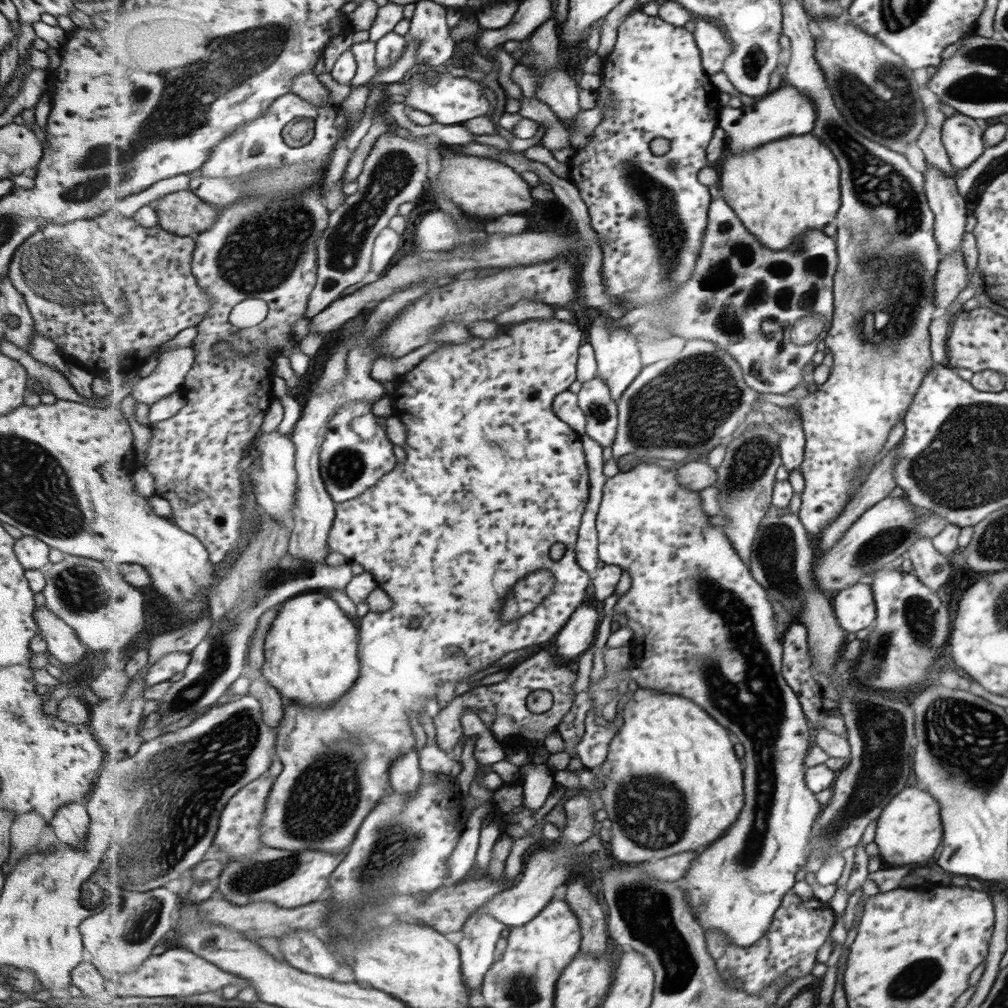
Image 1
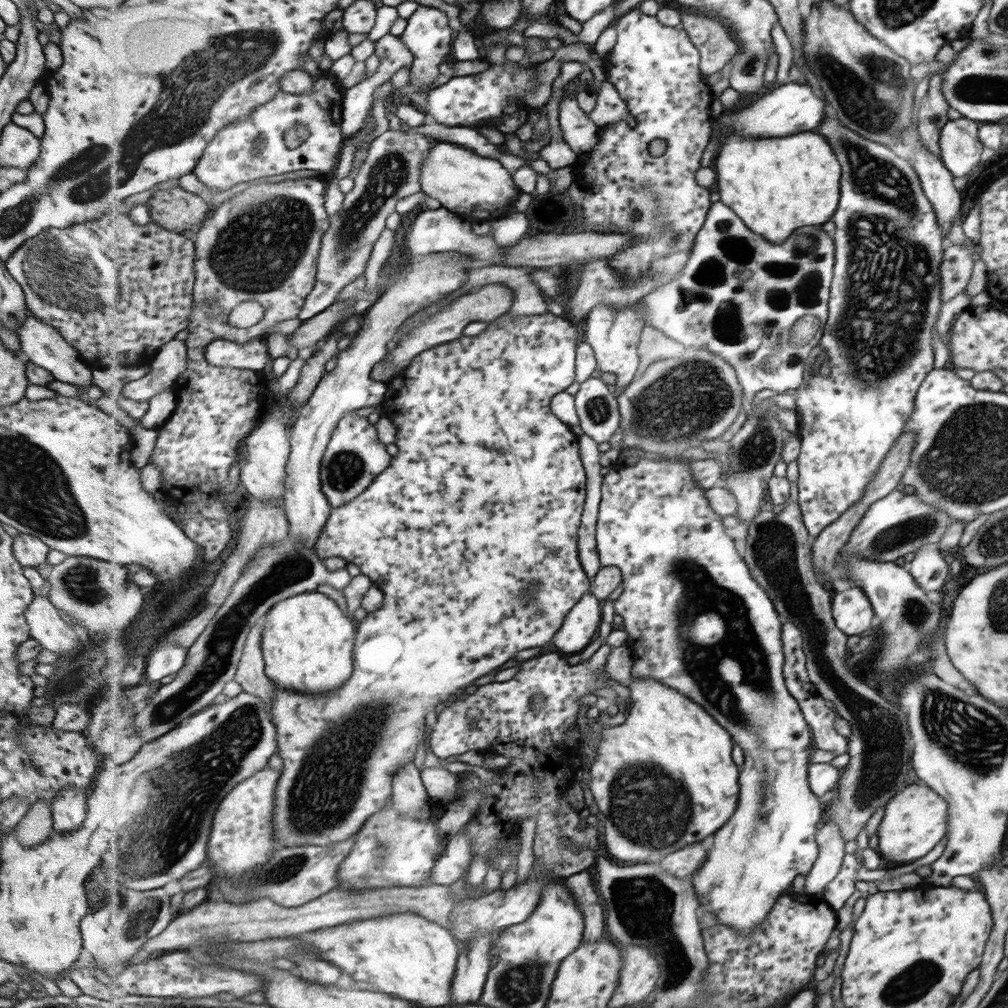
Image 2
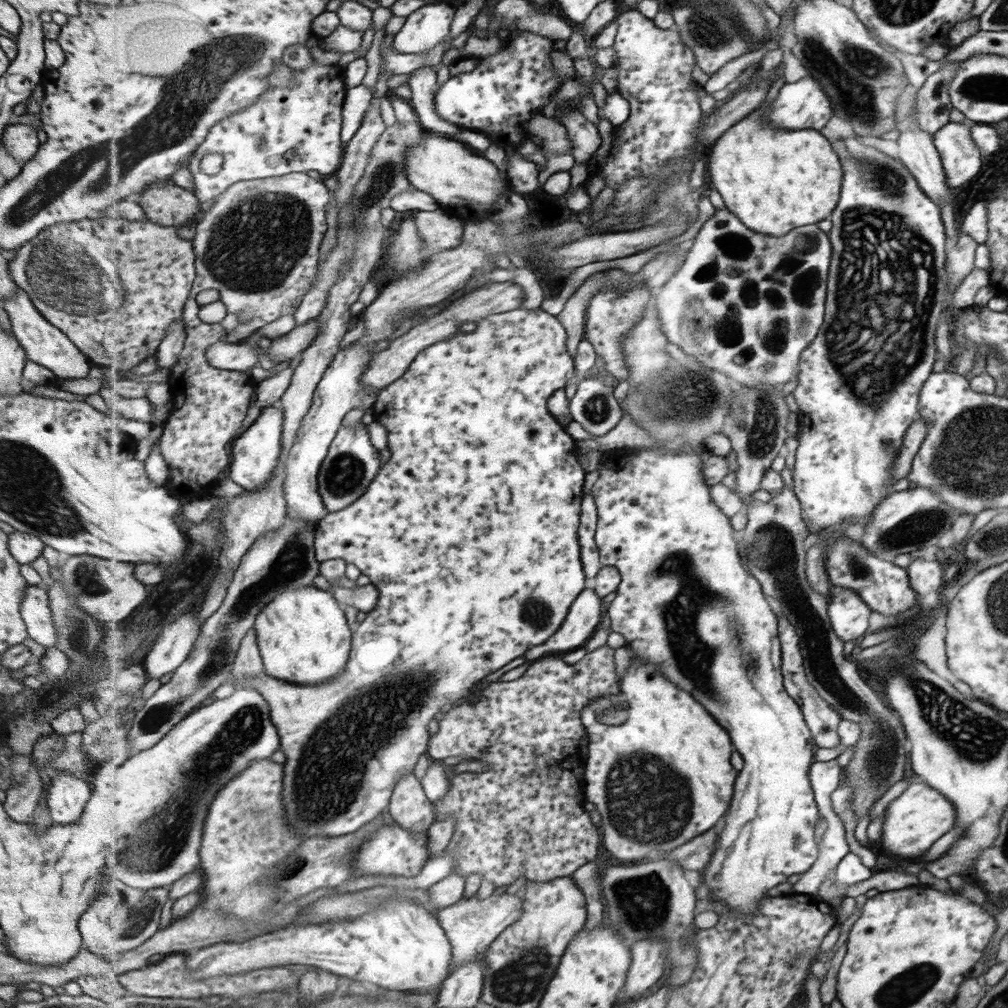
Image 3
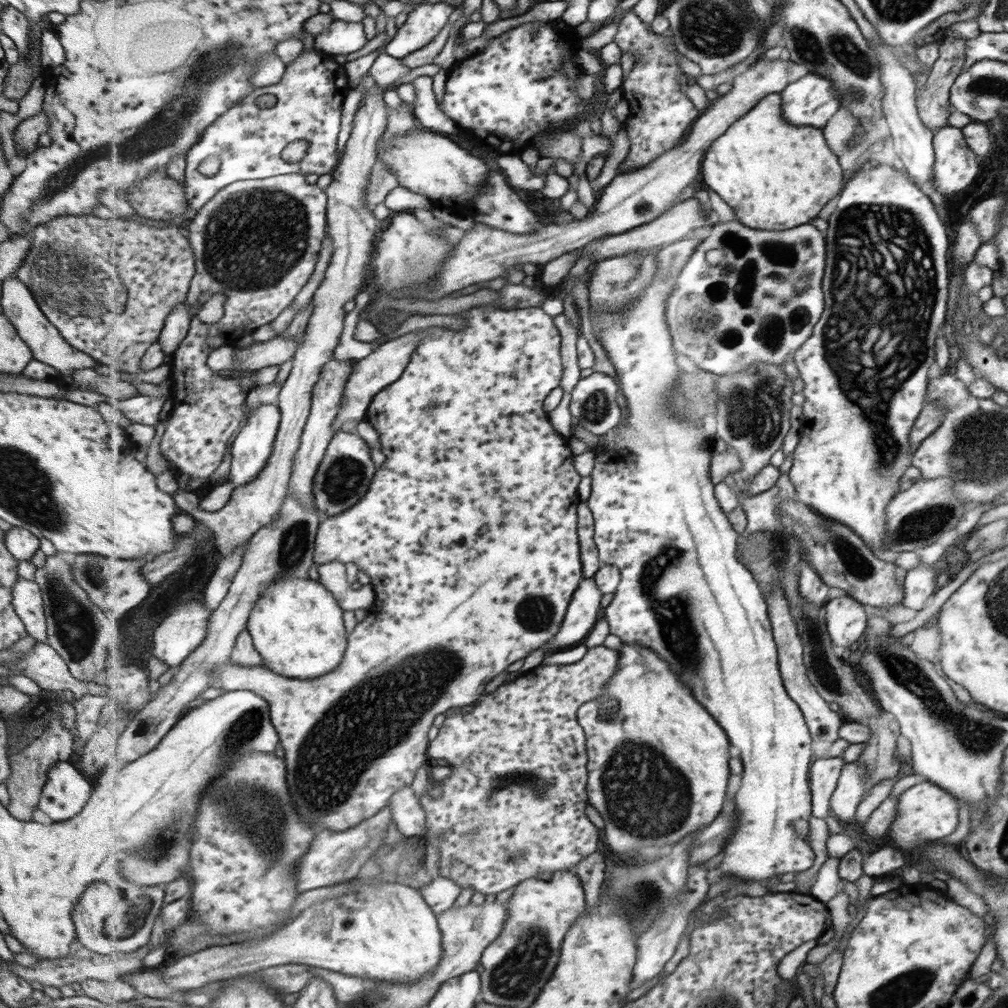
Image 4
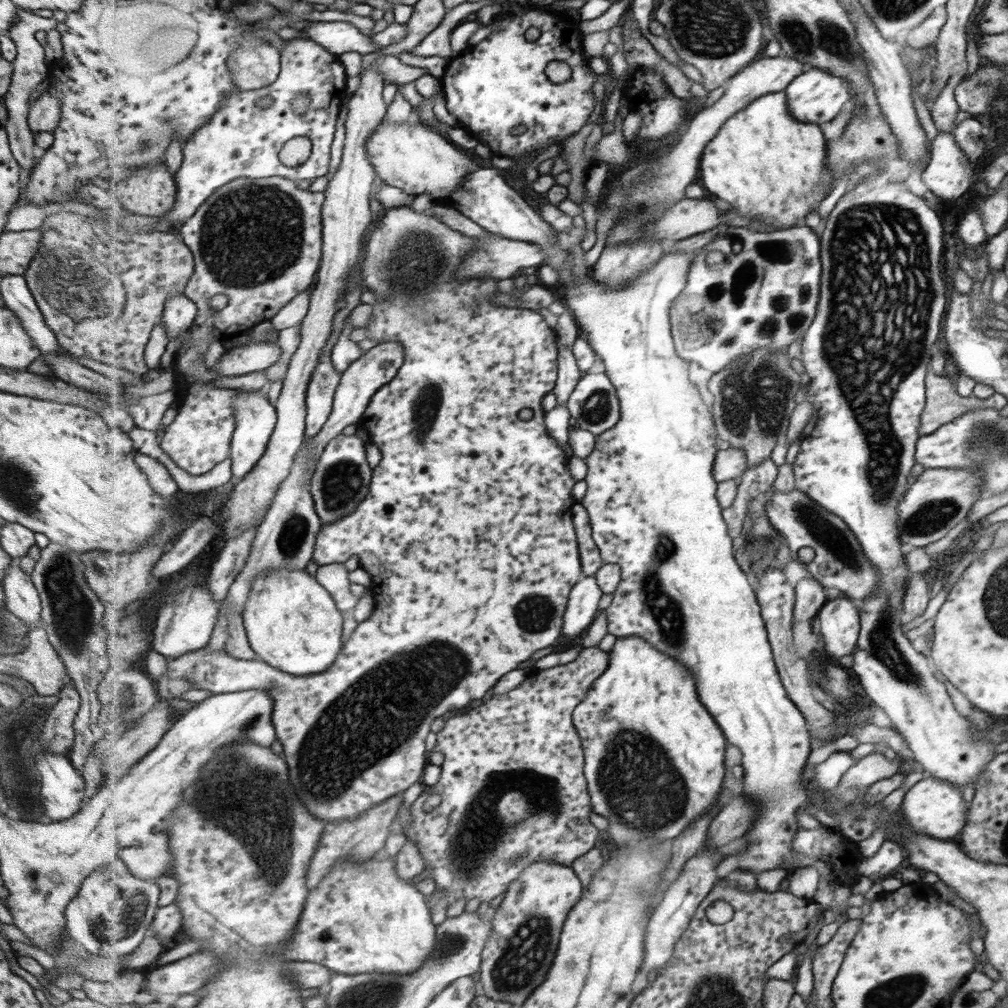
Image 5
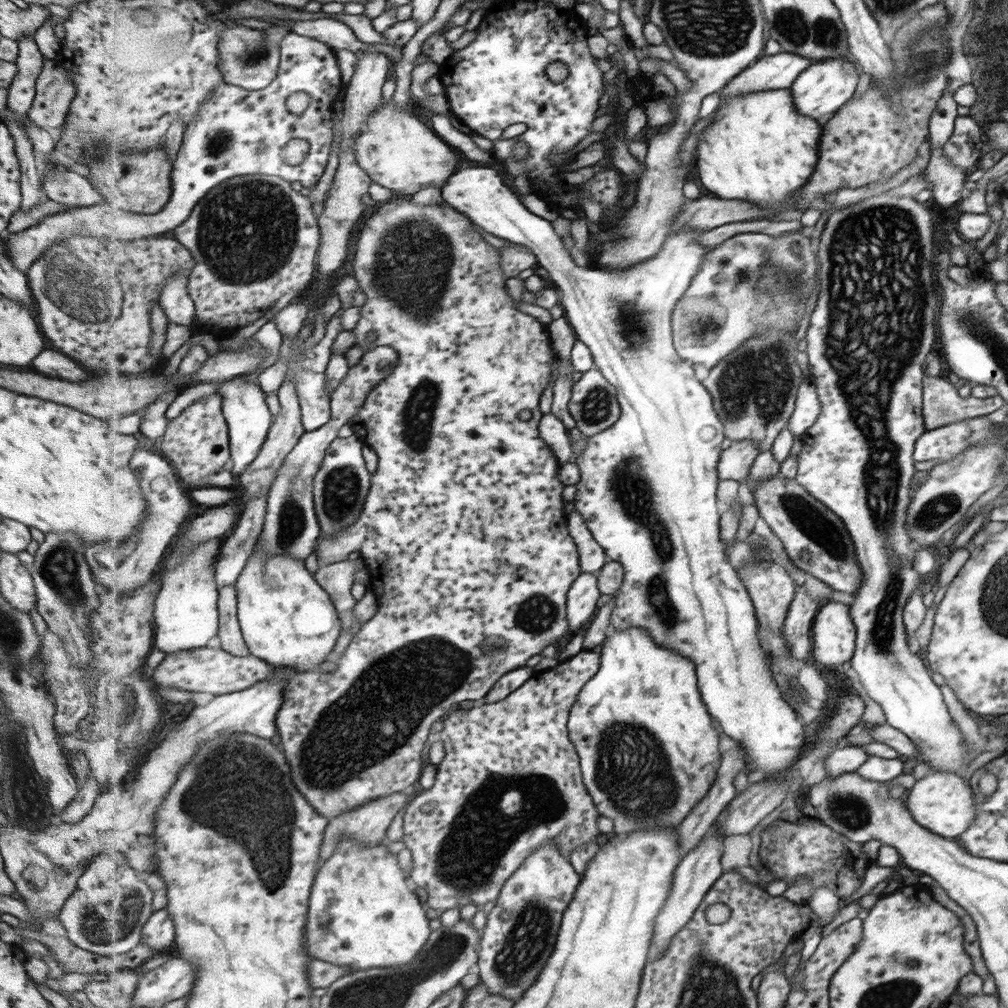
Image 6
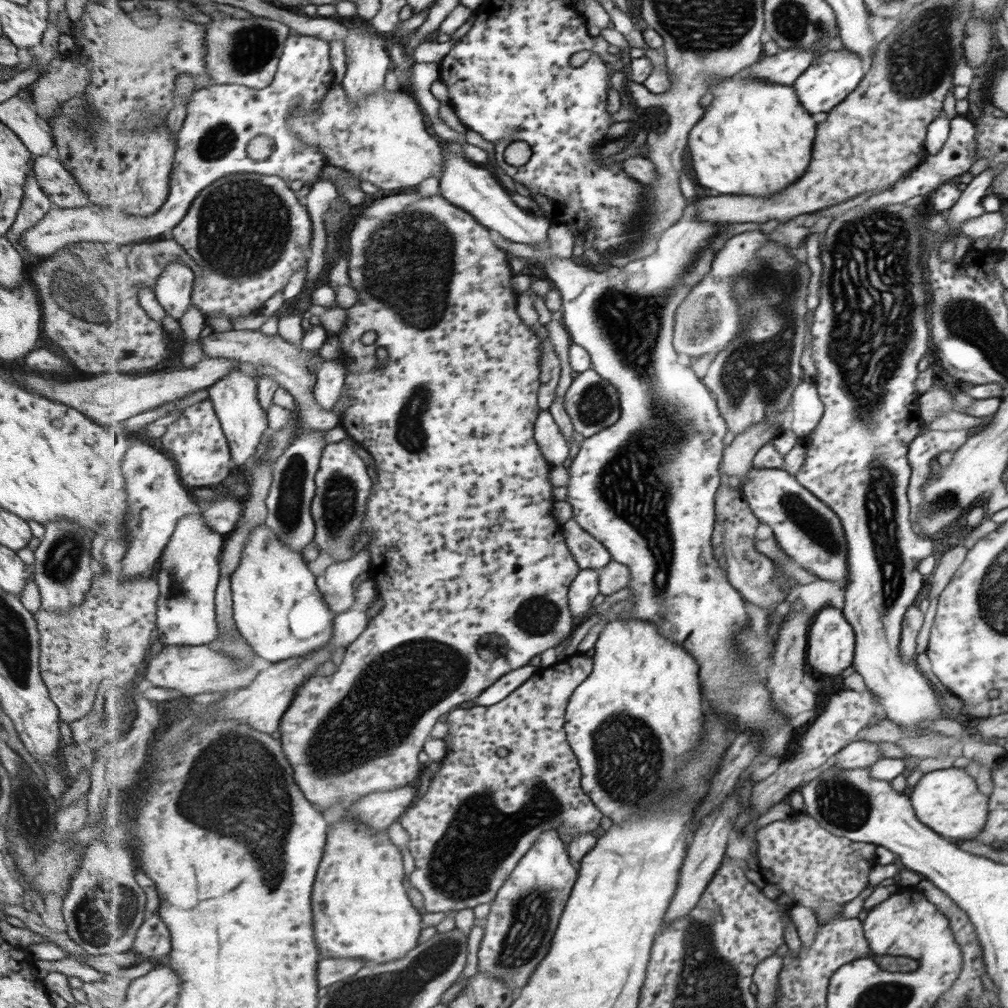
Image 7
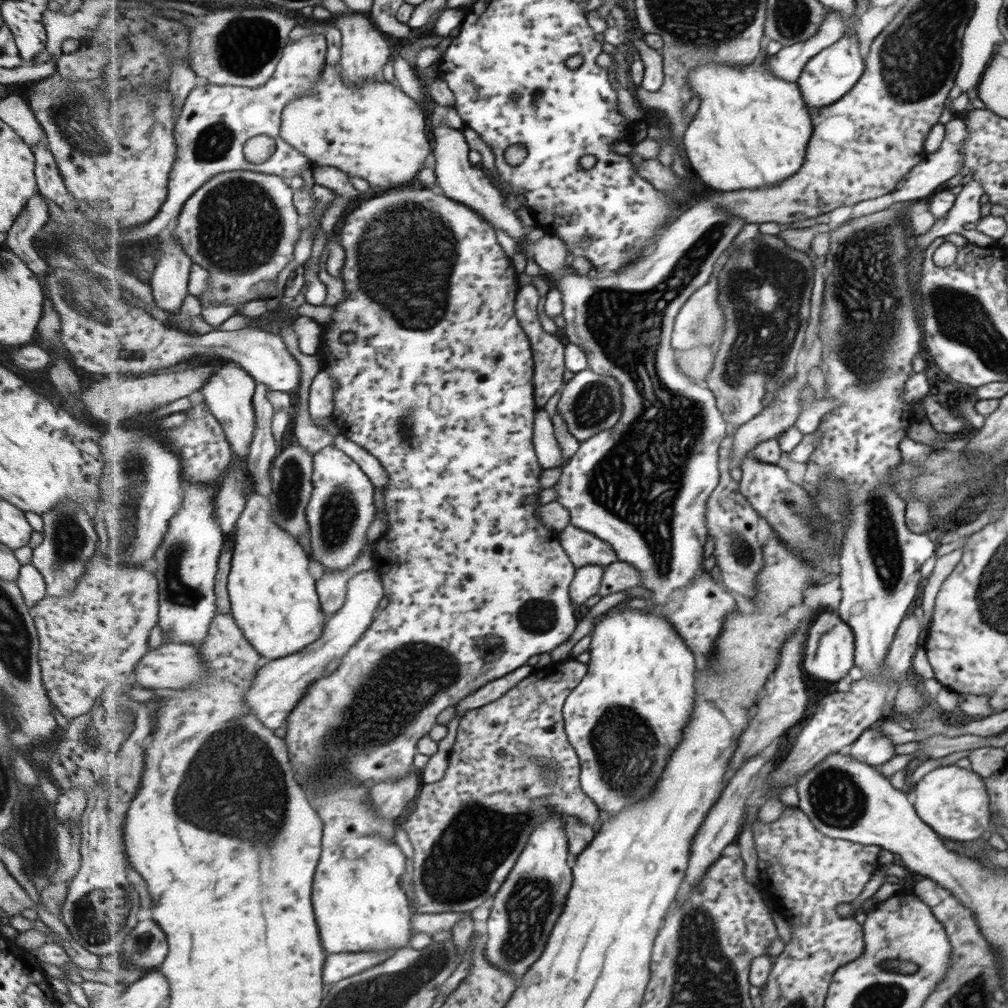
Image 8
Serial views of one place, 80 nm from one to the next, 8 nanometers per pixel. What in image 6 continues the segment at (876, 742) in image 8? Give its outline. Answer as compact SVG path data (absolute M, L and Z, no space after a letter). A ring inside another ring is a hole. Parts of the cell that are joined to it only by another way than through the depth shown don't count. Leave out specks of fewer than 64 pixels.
M851 745L837 746L832 749L823 760L825 764L825 777L835 778L843 773L854 772L867 760L868 755L864 746Z

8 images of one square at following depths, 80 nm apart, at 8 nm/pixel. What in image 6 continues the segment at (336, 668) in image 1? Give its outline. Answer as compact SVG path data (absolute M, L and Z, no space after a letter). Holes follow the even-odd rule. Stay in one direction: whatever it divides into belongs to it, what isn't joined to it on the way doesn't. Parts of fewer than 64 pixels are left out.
M256 544L235 587L239 598L241 629L252 655L273 667L291 668L297 670L297 673L315 671L322 662L335 658L333 648L343 630L342 620L339 620L340 614L332 597L320 585L316 575L305 568L304 561L289 555L268 555Z

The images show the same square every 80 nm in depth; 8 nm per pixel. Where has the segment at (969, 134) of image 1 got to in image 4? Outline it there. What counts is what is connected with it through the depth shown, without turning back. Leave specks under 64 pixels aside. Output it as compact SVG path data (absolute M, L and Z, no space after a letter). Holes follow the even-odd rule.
M949 125L941 127L932 134L933 153L935 161L933 161L933 187L935 191L943 196L949 196L955 193L961 193L977 176L978 158L975 157L973 151L965 145L961 129L953 128Z

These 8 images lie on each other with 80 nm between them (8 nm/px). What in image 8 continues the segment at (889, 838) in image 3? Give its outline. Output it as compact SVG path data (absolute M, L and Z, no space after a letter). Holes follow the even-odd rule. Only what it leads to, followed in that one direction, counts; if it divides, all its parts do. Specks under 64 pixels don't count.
M938 766L912 785L911 795L916 807L917 816L920 817L929 828L934 829L941 838L949 840L975 841L981 832L985 832L989 826L990 800L983 780L977 773L959 768L957 766Z

